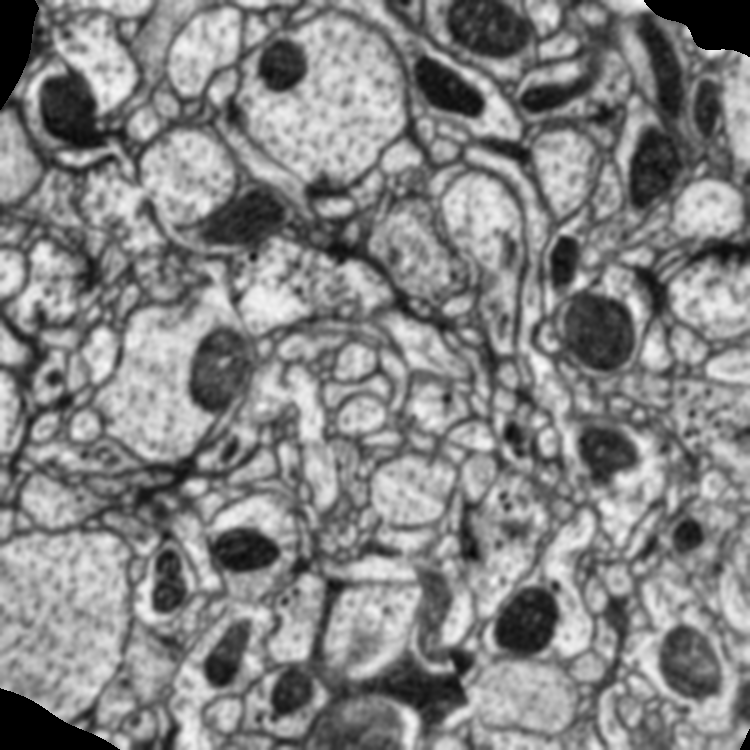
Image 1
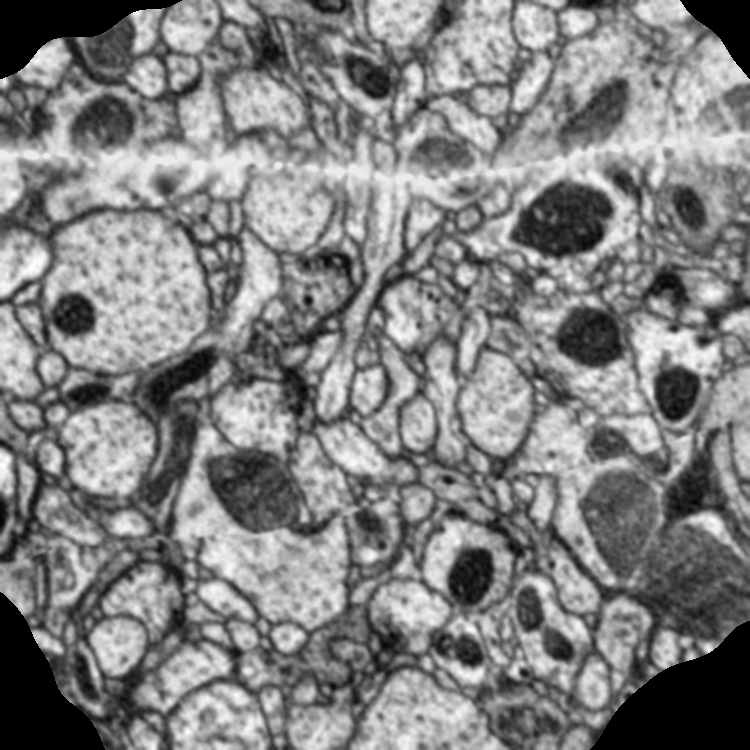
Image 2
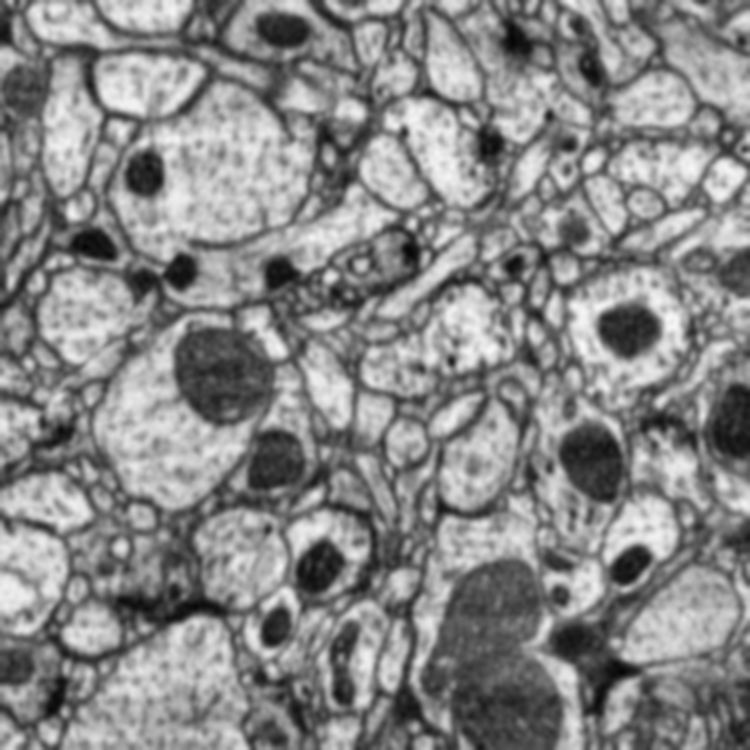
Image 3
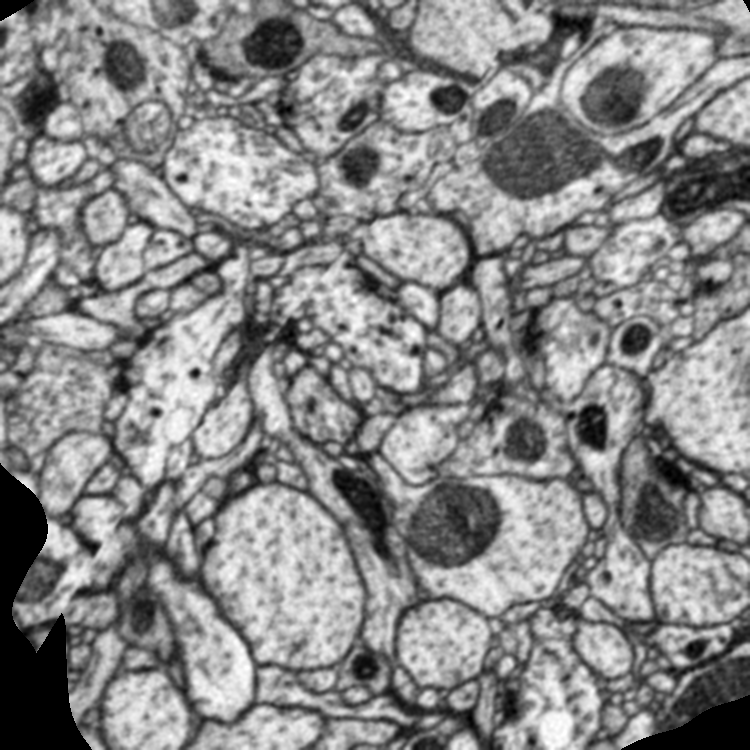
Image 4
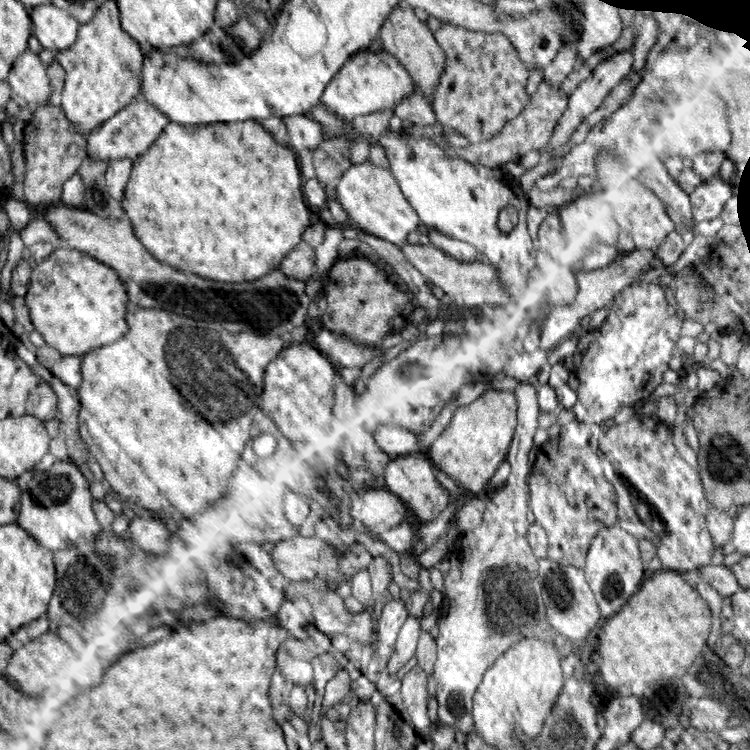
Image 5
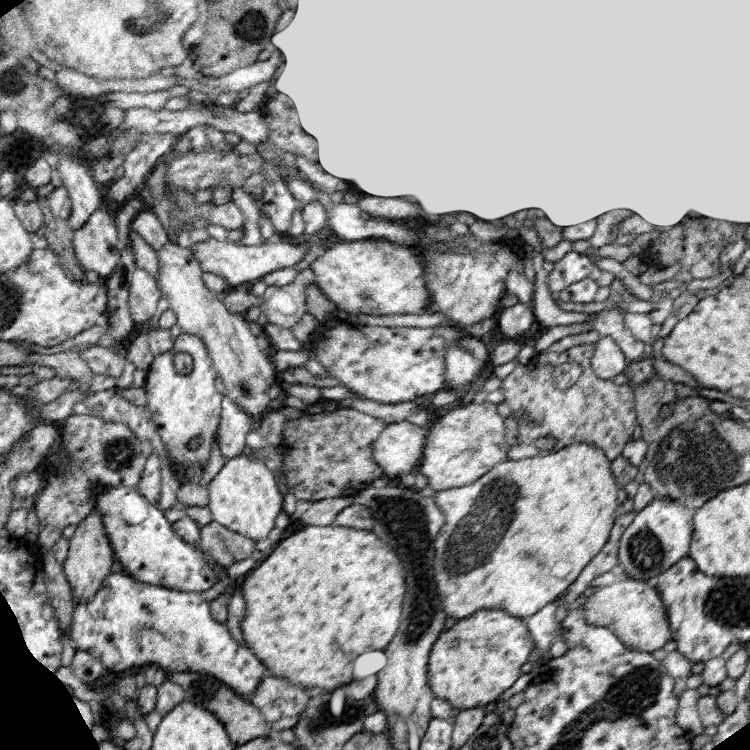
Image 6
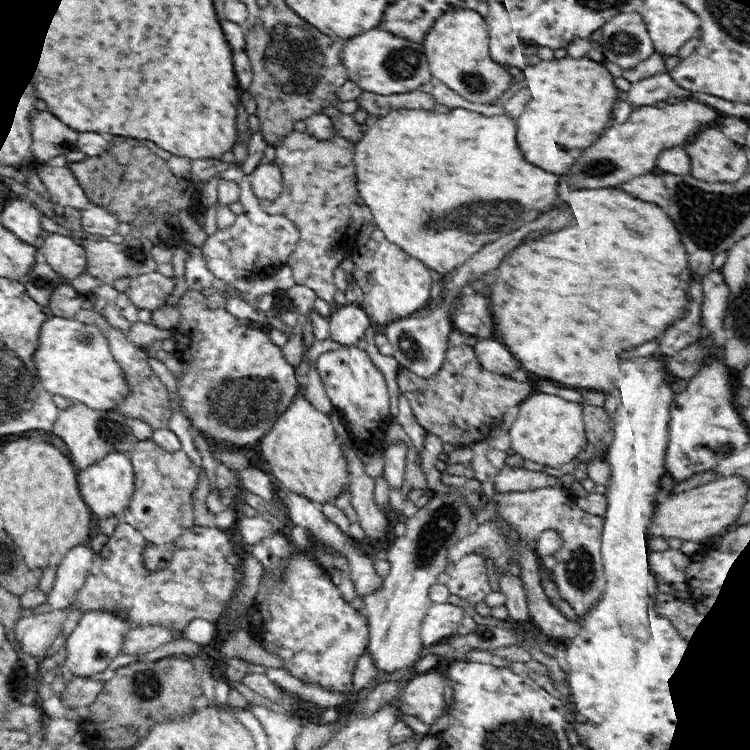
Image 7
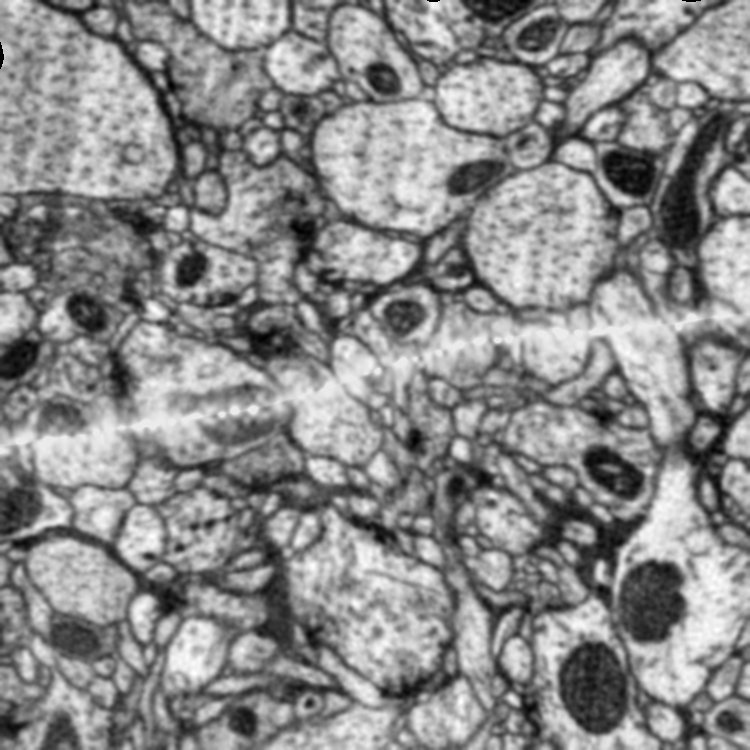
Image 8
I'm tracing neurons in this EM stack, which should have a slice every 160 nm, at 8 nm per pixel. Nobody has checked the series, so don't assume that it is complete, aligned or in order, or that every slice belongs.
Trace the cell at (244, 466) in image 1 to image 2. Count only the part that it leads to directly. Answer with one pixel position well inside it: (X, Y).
(417, 506)

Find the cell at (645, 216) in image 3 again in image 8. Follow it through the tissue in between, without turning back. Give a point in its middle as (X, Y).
(516, 663)

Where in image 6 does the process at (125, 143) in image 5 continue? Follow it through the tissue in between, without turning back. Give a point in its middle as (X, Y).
(282, 703)

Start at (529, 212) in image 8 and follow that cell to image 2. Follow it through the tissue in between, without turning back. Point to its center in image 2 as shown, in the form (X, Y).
(127, 292)

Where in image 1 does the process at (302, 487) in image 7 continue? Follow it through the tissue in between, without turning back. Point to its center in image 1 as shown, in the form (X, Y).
(414, 490)

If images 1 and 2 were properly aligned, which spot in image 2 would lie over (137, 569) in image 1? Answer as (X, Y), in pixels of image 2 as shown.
(437, 675)

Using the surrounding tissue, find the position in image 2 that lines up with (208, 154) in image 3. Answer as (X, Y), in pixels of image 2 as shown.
(115, 278)

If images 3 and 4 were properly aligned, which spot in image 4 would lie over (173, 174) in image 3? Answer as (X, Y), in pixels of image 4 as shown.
(283, 619)

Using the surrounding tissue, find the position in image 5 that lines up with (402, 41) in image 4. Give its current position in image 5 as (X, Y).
(682, 566)

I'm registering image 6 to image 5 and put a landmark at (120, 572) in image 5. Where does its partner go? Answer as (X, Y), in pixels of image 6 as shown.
(679, 452)

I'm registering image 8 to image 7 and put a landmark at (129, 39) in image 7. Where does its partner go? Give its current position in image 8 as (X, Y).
(37, 104)

